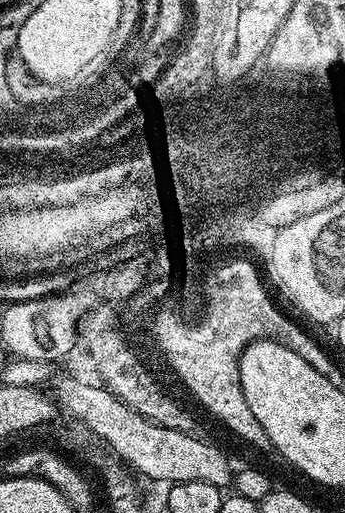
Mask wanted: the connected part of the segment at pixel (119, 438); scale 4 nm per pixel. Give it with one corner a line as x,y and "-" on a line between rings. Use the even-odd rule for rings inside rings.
54,375
51,381
52,399
56,407
61,408
67,415
73,416
74,421
80,422
94,432
98,441
104,442
130,469
142,472
145,476
150,476
153,480
165,480
169,484
178,484
179,482
211,482
211,486
222,490
228,489
231,484
231,468
229,472
229,460
213,444
208,444
208,439
192,436
179,430
164,428
154,424
152,420
146,420
135,410
131,410
118,400
108,388
93,384
80,384
73,376

